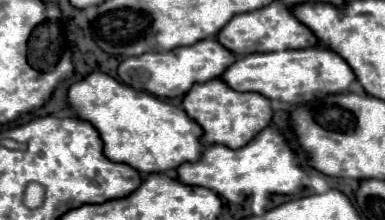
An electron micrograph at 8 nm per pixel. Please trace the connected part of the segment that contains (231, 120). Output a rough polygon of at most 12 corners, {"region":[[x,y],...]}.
{"region":[[222,79],[196,83],[182,101],[206,145],[248,145],[272,119],[260,93]]}

